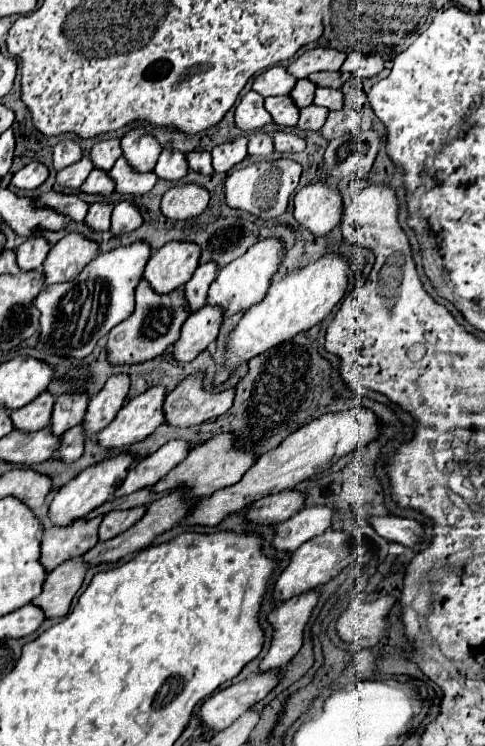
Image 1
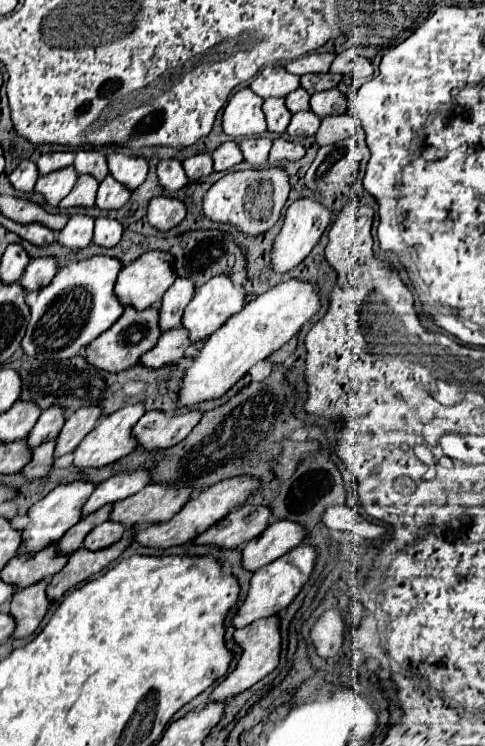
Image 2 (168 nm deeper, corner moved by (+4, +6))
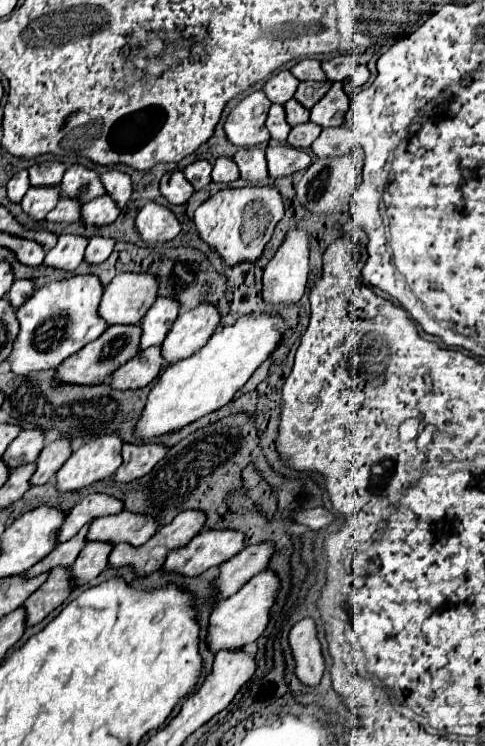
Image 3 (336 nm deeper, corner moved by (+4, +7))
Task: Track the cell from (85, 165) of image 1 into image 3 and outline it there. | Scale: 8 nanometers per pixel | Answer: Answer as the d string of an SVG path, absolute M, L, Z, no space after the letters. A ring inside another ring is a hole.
M32 186L26 196L22 198L22 210L26 214L30 214L36 220L46 218L46 214L56 206L56 202L60 200L60 188L36 188Z

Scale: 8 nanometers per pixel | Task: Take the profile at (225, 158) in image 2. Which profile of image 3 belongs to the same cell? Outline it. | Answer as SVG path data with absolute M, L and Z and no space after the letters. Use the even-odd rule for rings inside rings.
M220 156L216 162L214 162L214 170L212 170L212 180L214 182L232 182L236 180L240 174L238 174L238 168L236 168L236 162L232 158L226 158L226 156Z

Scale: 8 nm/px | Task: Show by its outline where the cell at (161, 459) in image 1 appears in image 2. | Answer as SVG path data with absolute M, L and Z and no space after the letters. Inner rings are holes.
M144 471L144 473L114 475L110 479L102 481L94 489L94 493L88 497L88 501L82 507L82 517L98 511L106 503L116 503L116 501L122 501L126 497L132 497L132 495L136 495L146 485L148 485L148 471Z

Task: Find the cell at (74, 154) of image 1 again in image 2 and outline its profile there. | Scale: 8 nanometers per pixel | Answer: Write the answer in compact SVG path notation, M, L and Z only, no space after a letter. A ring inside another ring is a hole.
M58 151L58 153L46 153L46 155L42 155L36 161L36 167L38 167L40 175L48 175L52 171L70 167L72 161L74 161L74 153L72 151Z

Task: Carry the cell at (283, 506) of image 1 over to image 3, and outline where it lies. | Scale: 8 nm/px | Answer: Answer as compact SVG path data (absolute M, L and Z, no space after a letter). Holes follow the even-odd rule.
M224 528L224 530L202 530L200 534L196 534L192 538L192 542L184 548L174 548L168 558L166 564L162 566L168 572L178 572L184 576L198 576L202 572L206 572L212 566L220 566L222 562L226 562L228 558L232 558L234 554L238 554L244 548L244 534L236 532L232 528Z

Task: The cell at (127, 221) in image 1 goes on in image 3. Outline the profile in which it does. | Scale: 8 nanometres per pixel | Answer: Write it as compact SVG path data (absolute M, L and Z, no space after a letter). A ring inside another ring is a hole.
M92 236L90 242L88 242L88 248L86 248L86 256L84 256L84 260L88 260L90 264L100 264L100 262L104 262L104 260L112 254L114 242L116 242L114 238Z

